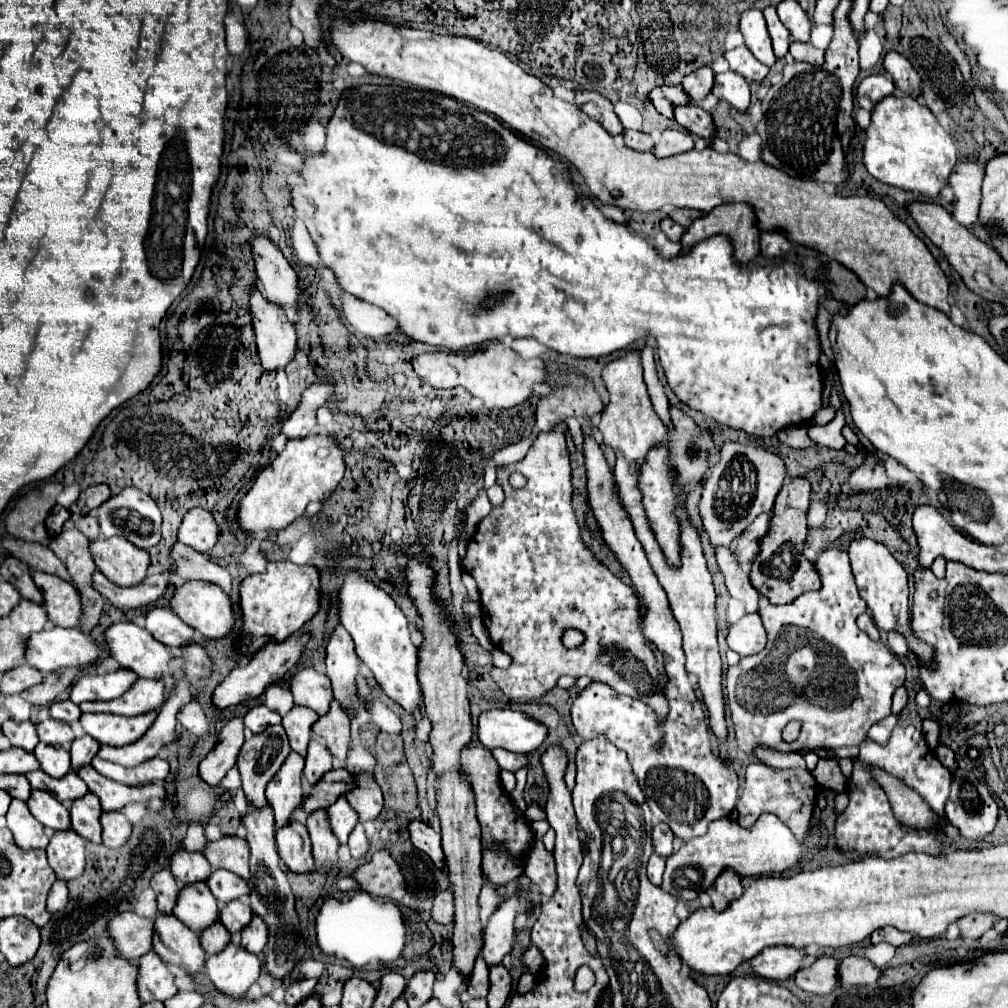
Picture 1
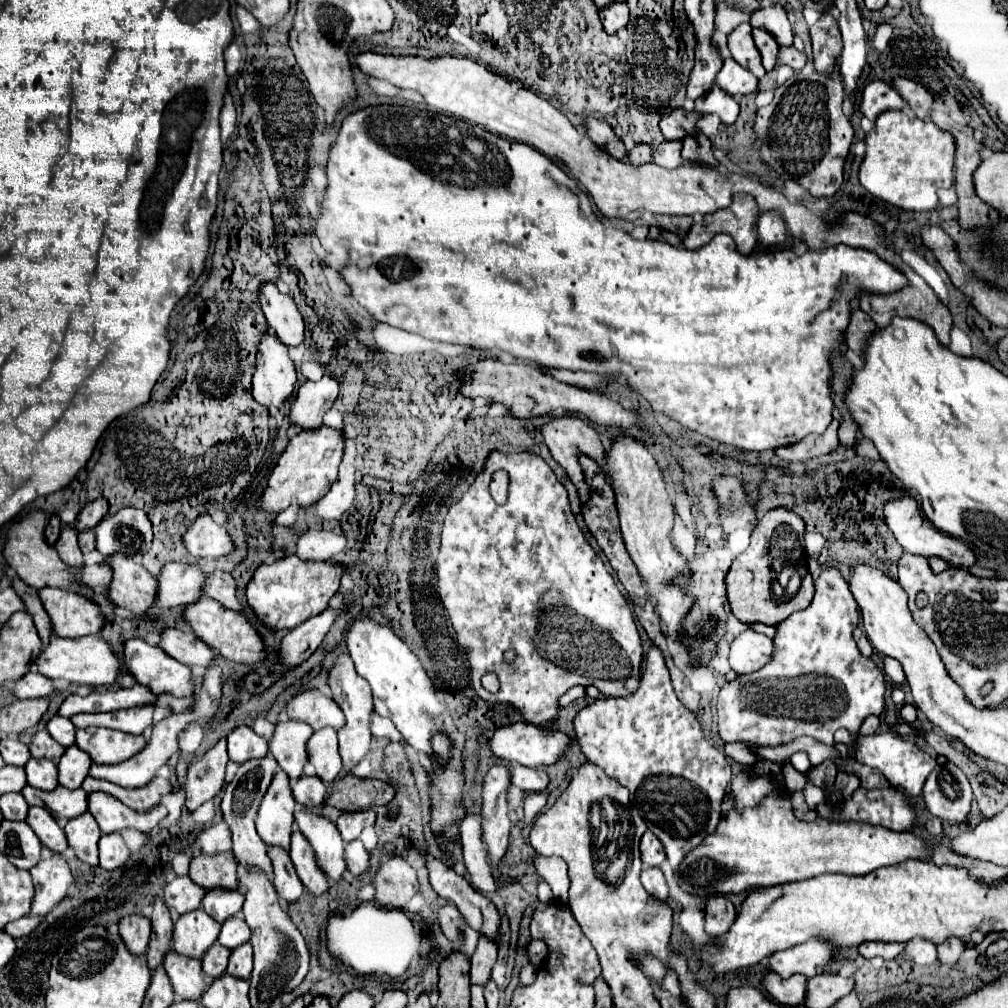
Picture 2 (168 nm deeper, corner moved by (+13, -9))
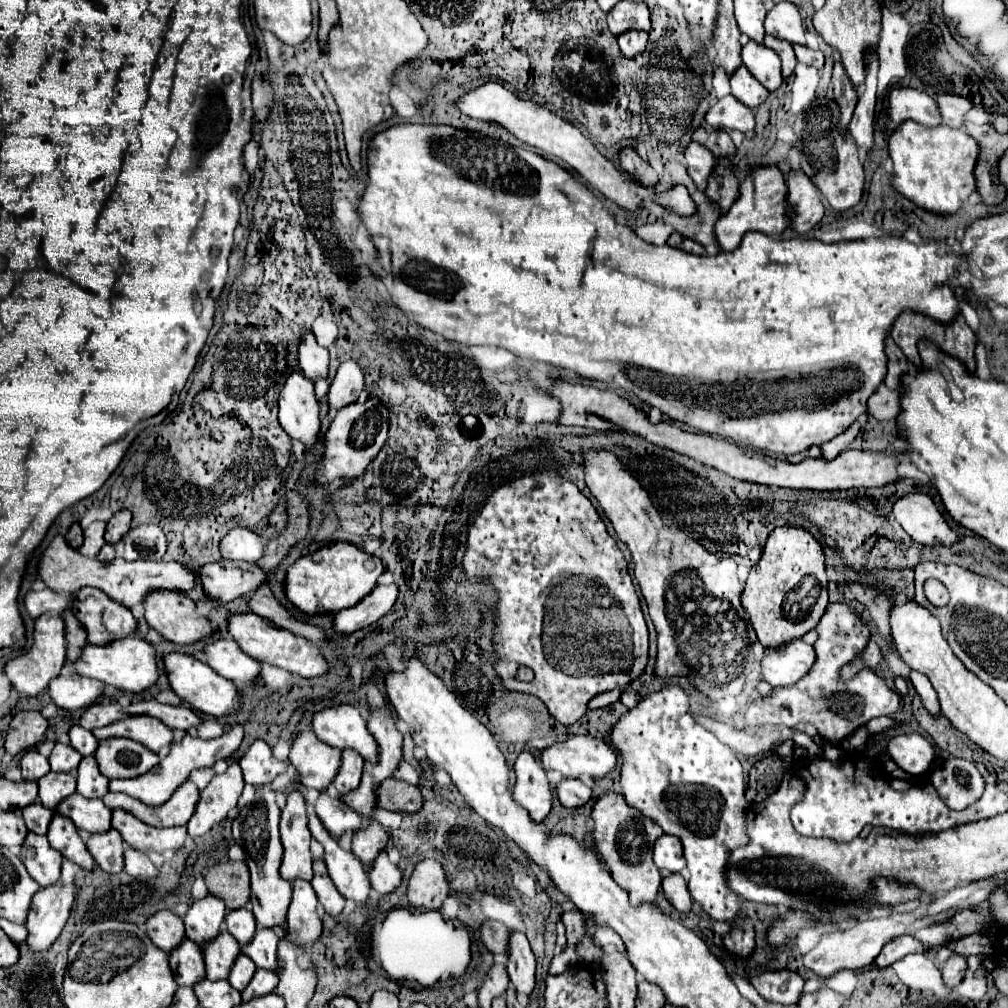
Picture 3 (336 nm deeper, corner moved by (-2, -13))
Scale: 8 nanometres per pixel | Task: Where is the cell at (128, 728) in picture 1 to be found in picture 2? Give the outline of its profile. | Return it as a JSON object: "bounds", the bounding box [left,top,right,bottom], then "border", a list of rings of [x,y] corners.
{"bounds":[76,727,144,763],"border":[[[88,727],[76,731],[76,745],[86,751],[94,763],[120,763],[144,749],[144,735],[128,735],[122,731]]]}

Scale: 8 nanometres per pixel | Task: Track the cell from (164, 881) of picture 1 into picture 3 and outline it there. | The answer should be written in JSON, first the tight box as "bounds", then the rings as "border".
{"bounds":[171,939,205,987],"border":[[[185,939],[173,953],[171,953],[171,969],[175,975],[177,985],[181,987],[195,987],[199,981],[205,979],[205,963],[203,963],[203,949],[193,941]]]}

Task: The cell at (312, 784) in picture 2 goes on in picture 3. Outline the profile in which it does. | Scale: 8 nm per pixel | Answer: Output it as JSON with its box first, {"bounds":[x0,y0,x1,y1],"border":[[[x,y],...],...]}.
{"bounds":[315,791,363,839],"border":[[[323,791],[315,801],[315,813],[335,839],[339,839],[345,831],[357,831],[363,827],[361,817],[349,807],[345,807],[339,799],[329,797],[327,791]]]}

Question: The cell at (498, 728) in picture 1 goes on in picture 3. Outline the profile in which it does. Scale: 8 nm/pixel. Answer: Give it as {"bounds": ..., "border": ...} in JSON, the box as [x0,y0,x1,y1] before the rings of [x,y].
{"bounds":[541,735,617,779],"border":[[[575,735],[565,743],[555,743],[547,747],[541,755],[545,769],[561,771],[565,777],[589,775],[601,779],[609,775],[617,765],[615,751],[599,739],[589,735]]]}

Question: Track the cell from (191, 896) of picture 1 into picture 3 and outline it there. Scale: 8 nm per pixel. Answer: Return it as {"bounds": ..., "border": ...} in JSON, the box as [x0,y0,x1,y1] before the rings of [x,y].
{"bounds":[203,931,241,981],"border":[[[223,931],[211,943],[207,943],[203,947],[205,967],[207,967],[207,979],[209,981],[227,979],[235,959],[239,957],[239,953],[241,953],[239,943],[235,943],[235,939],[231,939],[231,935],[227,935],[227,931]]]}

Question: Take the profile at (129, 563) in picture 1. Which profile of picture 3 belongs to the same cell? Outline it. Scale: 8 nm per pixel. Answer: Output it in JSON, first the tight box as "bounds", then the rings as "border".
{"bounds":[143,591,213,645],"border":[[[153,591],[147,595],[143,607],[149,627],[173,643],[189,645],[213,633],[211,621],[199,615],[197,605],[181,593]]]}

